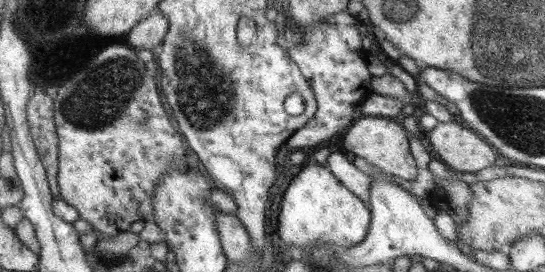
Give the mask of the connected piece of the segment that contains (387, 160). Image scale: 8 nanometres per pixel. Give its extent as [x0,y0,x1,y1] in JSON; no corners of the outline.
[345,116,417,181]

